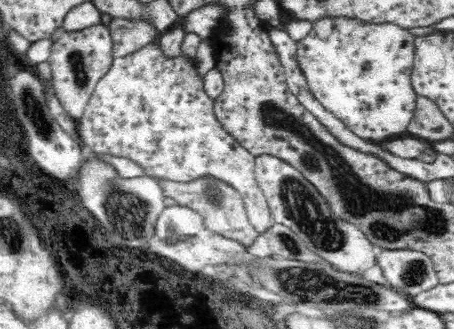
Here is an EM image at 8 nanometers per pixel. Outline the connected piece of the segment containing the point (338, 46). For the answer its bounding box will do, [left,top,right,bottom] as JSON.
[295,16,417,143]

